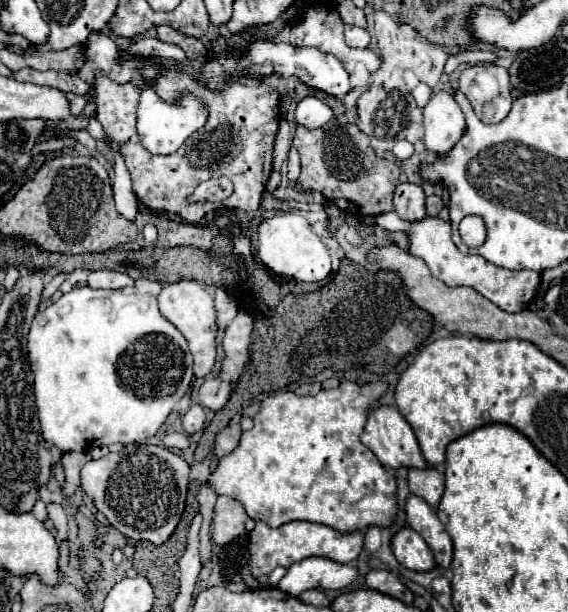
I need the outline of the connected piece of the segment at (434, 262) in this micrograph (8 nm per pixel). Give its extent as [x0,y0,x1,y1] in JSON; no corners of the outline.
[376,211,540,313]

